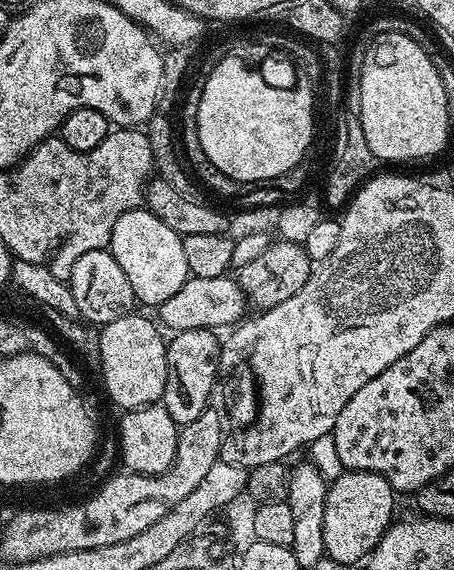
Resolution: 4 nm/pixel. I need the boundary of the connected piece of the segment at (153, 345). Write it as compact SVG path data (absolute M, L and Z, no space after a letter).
M136 311L127 313L122 319L114 319L99 330L101 363L98 373L104 376L104 389L120 411L157 404L163 398L166 387L168 346L166 337L163 337L165 334L153 318L152 322L150 318L139 317L138 314Z

